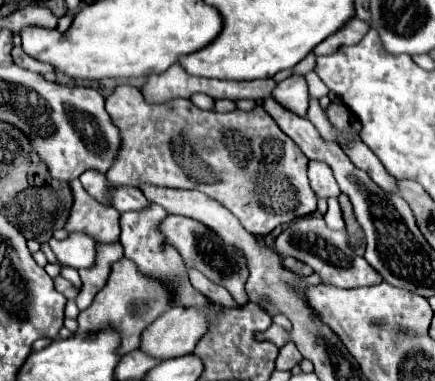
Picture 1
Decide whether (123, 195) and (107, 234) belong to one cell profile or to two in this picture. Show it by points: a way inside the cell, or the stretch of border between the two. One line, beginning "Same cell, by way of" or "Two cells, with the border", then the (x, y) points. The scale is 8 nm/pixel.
Two cells, with the border (79, 178), (84, 190), (92, 198), (95, 198), (101, 205), (111, 206), (120, 212), (121, 215)

